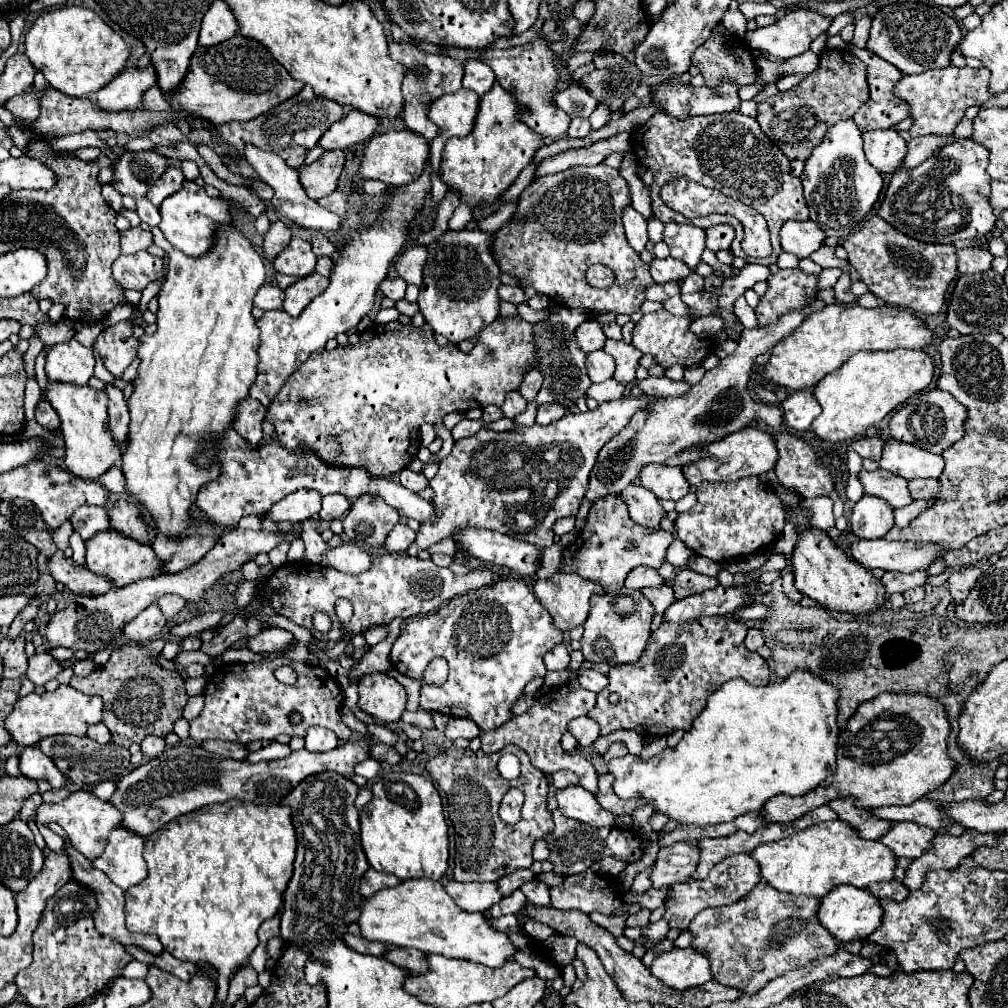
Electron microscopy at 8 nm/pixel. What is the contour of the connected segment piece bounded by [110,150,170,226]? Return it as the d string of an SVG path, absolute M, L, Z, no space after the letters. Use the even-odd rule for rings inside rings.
M126 150L116 164L112 166L114 176L110 184L124 196L132 196L136 200L136 212L141 222L148 226L158 226L161 220L159 209L154 208L146 198L146 188L158 180L170 166L170 158L160 154L158 150L142 150L130 152Z

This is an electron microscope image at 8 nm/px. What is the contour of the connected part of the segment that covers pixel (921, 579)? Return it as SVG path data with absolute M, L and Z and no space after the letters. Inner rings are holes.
M918 570L918 572L910 572L910 574L904 574L904 572L884 572L882 576L882 586L886 588L886 600L890 600L892 594L904 594L906 590L910 588L916 588L916 586L924 586L926 584L926 572L924 570Z

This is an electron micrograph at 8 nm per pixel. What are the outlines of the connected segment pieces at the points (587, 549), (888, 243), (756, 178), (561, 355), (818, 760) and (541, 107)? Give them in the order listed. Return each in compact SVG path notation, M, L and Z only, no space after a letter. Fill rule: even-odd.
M606 494L598 500L594 500L594 506L588 512L586 518L586 526L580 532L580 536L576 538L574 544L566 546L562 550L562 562L560 562L560 570L558 572L574 572L578 576L582 576L584 580L592 580L598 582L604 592L618 592L624 586L626 576L638 568L638 566L652 566L652 568L660 568L662 562L666 560L666 552L668 546L672 544L672 534L668 530L646 530L642 528L638 522L634 522L628 512L626 512L626 504L622 504L618 494Z
M872 216L860 230L848 236L842 246L848 252L848 262L856 268L870 292L886 304L908 308L920 314L938 314L944 304L944 294L956 278L956 248L952 244L926 244L914 240L890 224Z
M656 112L644 128L637 128L632 133L631 145L637 155L638 162L646 170L652 172L654 184L650 186L650 198L652 198L652 210L658 220L664 224L678 222L678 224L692 224L702 230L722 224L728 220L735 230L735 237L731 243L731 250L735 256L745 258L749 263L757 263L768 266L776 264L778 254L782 252L780 246L780 228L788 220L806 220L808 218L808 206L802 194L802 180L794 178L790 172L790 160L782 154L782 150L760 130L760 124L744 116L740 112L732 114L712 114L712 116L688 116L684 120L674 118L666 112ZM708 152L720 152L720 158L716 154ZM672 178L688 178L698 184L704 184L708 188L720 190L726 196L742 200L746 206L752 206L754 210L762 212L762 216L768 220L770 240L774 252L768 258L756 259L746 256L740 248L740 242L744 238L743 226L735 217L729 214L714 213L706 218L684 218L682 214L670 210L660 200L660 188Z
M560 308L556 314L550 314L546 320L534 324L534 346L536 362L534 370L544 374L542 388L536 396L538 404L560 404L570 410L578 398L586 398L592 380L586 370L586 354L576 342L576 328L586 320L586 310L582 308Z
M798 668L788 678L766 686L754 686L744 678L728 680L710 696L706 708L676 748L664 750L648 762L632 754L610 760L608 770L616 776L614 792L620 798L642 796L654 800L656 810L680 820L682 826L708 826L734 820L750 810L762 810L766 800L776 794L802 796L836 772L836 746L840 736L838 700L838 688L808 668Z
M536 38L530 44L508 48L508 50L486 50L484 54L476 54L476 52L462 50L462 48L446 48L444 54L450 56L450 58L456 58L460 62L464 62L468 58L478 58L478 60L490 64L490 68L494 70L494 74L500 80L500 84L504 88L510 88L516 94L516 98L520 100L520 106L526 110L522 120L530 128L540 132L544 138L566 136L568 126L570 126L570 116L566 116L566 112L562 112L560 108L552 106L556 82L558 82L560 74L554 68L554 54L546 46L544 38Z

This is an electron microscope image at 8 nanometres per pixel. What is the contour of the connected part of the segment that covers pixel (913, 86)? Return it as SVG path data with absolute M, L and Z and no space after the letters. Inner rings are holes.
M948 66L942 70L926 70L916 76L904 76L896 84L896 94L904 98L910 104L910 116L914 118L914 124L910 128L912 136L922 134L950 134L958 120L964 116L964 110L968 106L982 106L990 94L988 94L988 68L956 68Z

